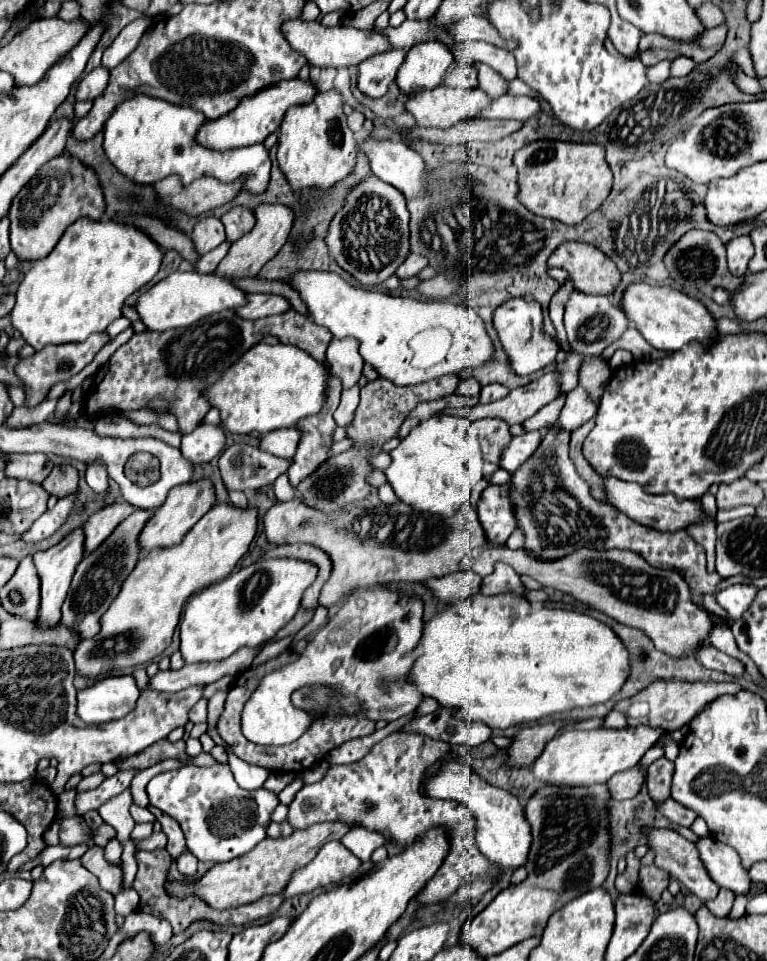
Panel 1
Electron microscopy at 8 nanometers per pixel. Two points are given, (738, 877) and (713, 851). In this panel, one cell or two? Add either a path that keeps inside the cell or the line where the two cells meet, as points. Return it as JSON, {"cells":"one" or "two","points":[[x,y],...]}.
{"cells":"one","points":[[729,862]]}

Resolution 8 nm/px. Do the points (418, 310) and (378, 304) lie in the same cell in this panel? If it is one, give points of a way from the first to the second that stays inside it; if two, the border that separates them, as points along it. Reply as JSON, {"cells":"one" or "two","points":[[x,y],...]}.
{"cells":"one","points":[[398,315]]}

